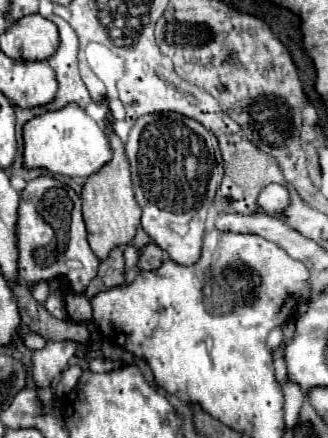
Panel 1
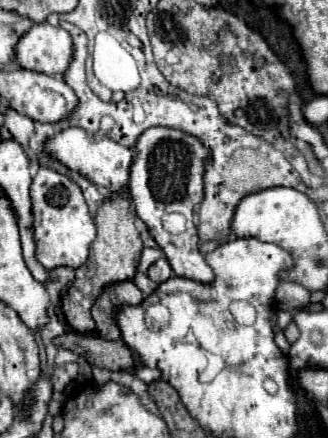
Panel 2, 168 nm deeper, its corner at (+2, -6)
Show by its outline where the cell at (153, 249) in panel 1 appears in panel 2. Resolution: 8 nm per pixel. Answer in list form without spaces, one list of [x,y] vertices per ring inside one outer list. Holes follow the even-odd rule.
[[[159,258],[157,262],[153,262],[153,264],[149,266],[147,274],[149,274],[149,278],[151,278],[153,282],[159,284],[159,282],[167,280],[167,278],[173,274],[173,270],[171,270],[171,266],[169,266],[169,262],[167,262],[165,258]]]

